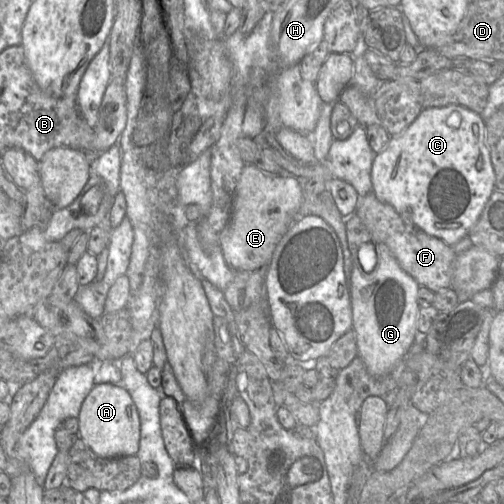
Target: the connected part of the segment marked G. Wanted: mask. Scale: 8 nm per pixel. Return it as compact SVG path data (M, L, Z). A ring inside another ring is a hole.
M355 229L351 232L356 250L370 243L375 244L376 248L377 264L371 273L362 275L352 258L350 298L358 356L371 375L383 377L407 354L415 340L419 310L417 293L420 285L400 267L387 245L373 243L366 230ZM364 288L369 291L368 297L361 295Z

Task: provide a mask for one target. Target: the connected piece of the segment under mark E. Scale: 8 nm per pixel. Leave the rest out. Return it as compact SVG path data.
M246 164L237 184L231 217L220 234L220 246L227 265L234 271L253 271L269 265L273 253L299 216L303 192L292 176L267 174Z

